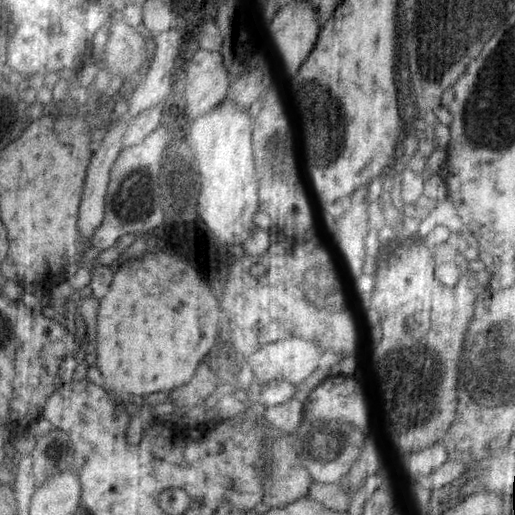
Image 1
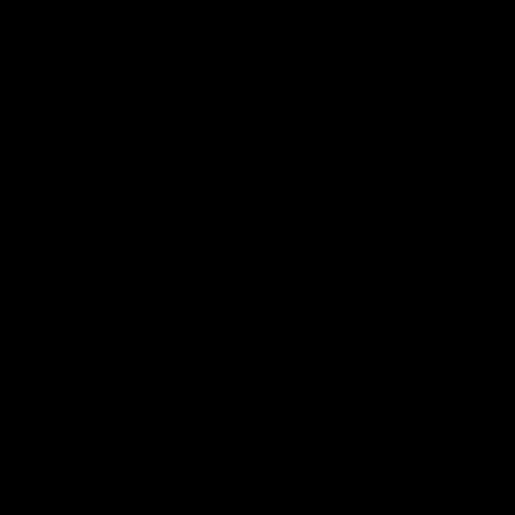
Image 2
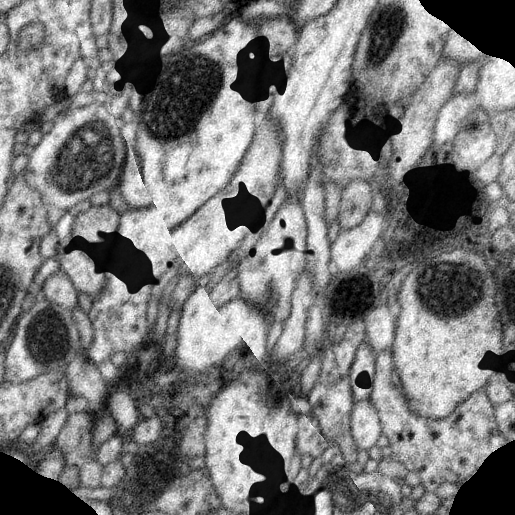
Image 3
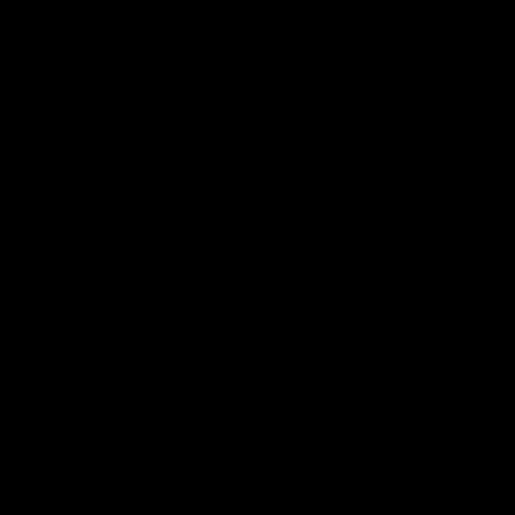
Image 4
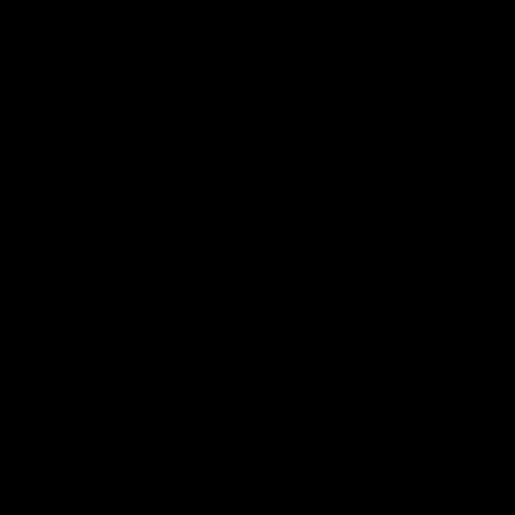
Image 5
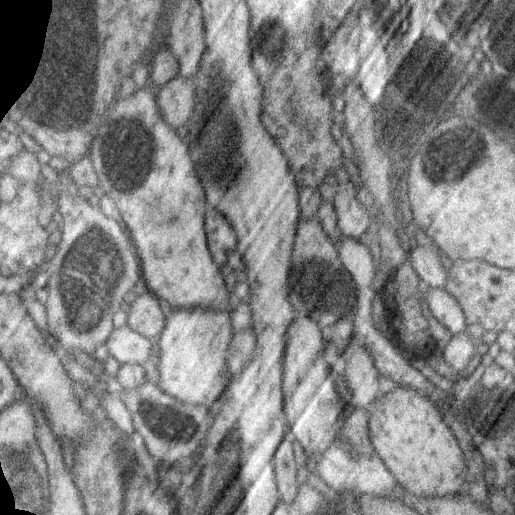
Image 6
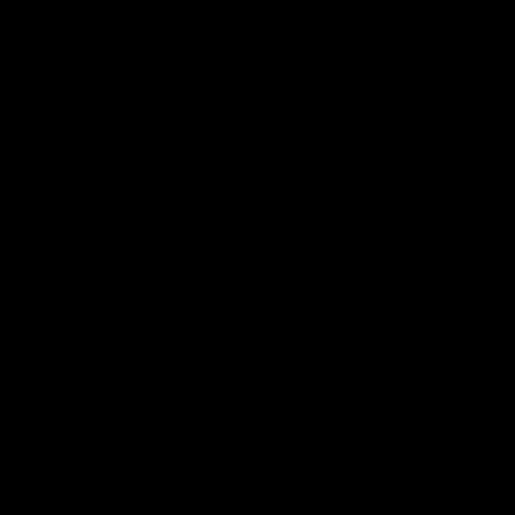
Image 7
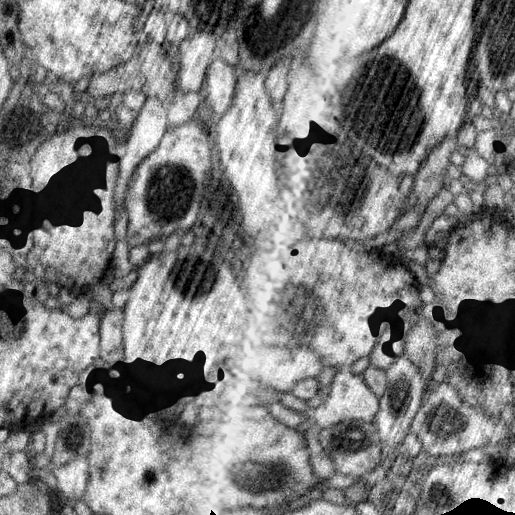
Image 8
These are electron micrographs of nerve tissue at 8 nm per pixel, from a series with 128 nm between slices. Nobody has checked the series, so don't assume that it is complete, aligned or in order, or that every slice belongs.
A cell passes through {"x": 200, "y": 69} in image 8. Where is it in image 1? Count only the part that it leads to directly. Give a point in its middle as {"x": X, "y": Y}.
{"x": 156, "y": 86}

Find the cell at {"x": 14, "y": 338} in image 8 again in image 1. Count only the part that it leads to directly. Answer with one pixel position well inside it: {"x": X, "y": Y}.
{"x": 9, "y": 357}

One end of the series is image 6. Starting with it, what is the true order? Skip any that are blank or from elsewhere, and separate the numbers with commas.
6, 3, 1, 8

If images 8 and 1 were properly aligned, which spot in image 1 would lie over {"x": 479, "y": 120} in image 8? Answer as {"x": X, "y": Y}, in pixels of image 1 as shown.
{"x": 409, "y": 127}

